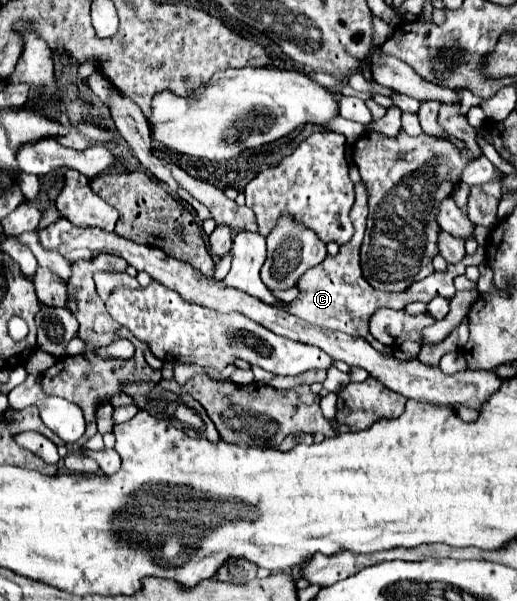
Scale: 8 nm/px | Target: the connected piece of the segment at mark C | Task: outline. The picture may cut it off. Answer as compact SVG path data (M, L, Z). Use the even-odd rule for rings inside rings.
M365 181L355 183L355 195L357 195L357 201L351 207L351 221L353 221L353 227L355 227L353 239L349 243L341 245L337 257L327 255L323 263L309 269L301 277L301 283L297 283L297 287L301 289L299 297L289 303L289 313L305 319L307 323L313 323L317 327L325 327L325 329L331 329L331 331L343 331L343 333L353 335L353 337L367 337L369 335L369 319L371 319L373 311L377 311L381 307L403 309L411 301L425 301L423 297L429 297L429 301L436 296L451 299L455 295L453 277L465 273L467 265L481 265L485 261L485 249L479 247L473 257L465 255L465 263L449 265L447 273L433 273L427 279L413 283L403 293L389 293L389 291L373 289L365 281L365 277L361 273L361 261L359 261L359 247L361 247L361 241L363 241L365 221L367 221L367 185L365 185Z

